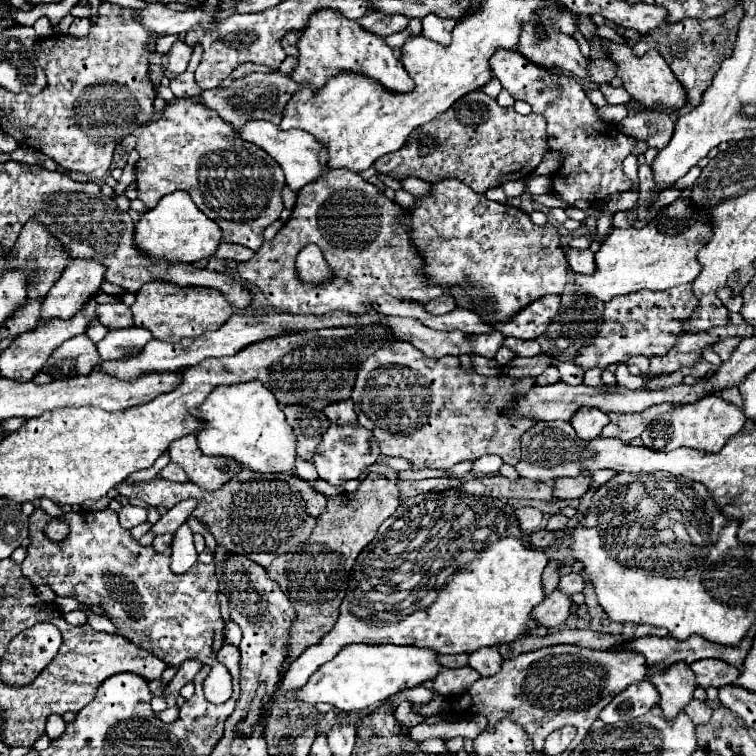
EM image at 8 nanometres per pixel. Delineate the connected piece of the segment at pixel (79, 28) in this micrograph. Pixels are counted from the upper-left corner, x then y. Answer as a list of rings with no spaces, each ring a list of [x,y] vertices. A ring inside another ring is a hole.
[[[74,18],[68,34],[74,38],[82,38],[82,36],[88,36],[88,32],[90,32],[90,20],[88,18]]]

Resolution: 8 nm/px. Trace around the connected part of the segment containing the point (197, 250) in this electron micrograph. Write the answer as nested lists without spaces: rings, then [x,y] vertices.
[[[180,190],[164,196],[156,208],[144,212],[134,228],[136,248],[142,248],[142,254],[146,254],[152,260],[166,260],[170,264],[172,262],[192,264],[202,258],[210,258],[216,252],[220,238],[222,238],[220,226],[196,208],[188,192]]]

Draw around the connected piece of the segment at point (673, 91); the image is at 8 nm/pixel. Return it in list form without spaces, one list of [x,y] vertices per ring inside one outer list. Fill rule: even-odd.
[[[604,40],[602,42],[608,58],[616,64],[616,76],[622,80],[624,88],[628,90],[628,94],[642,102],[644,106],[652,106],[652,104],[660,104],[660,106],[668,106],[668,108],[674,108],[674,110],[680,110],[684,104],[686,104],[686,92],[682,88],[682,84],[672,76],[672,70],[668,68],[666,60],[656,52],[646,52],[644,56],[634,56],[632,48],[624,42],[624,44],[618,44],[618,42],[612,42],[612,40]]]

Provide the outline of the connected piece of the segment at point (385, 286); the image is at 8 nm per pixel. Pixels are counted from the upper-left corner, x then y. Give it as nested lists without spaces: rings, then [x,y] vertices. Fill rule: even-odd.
[[[344,168],[330,170],[328,174],[316,178],[312,184],[306,184],[298,192],[298,200],[290,220],[282,226],[282,230],[270,242],[264,242],[262,248],[248,262],[238,264],[240,276],[256,284],[274,308],[280,308],[282,312],[288,312],[288,314],[318,314],[320,316],[320,314],[326,314],[328,310],[346,310],[350,314],[360,316],[364,312],[370,312],[370,302],[382,294],[392,294],[394,298],[402,302],[408,300],[408,302],[426,304],[432,298],[448,294],[448,288],[424,284],[424,276],[420,274],[422,258],[416,254],[416,250],[412,248],[412,242],[408,240],[408,222],[404,222],[408,218],[404,216],[402,210],[404,208],[394,204],[394,200],[386,198],[380,188],[362,180],[360,174],[348,172]],[[308,244],[320,246],[324,260],[328,262],[332,270],[332,280],[324,284],[304,284],[300,278],[294,278],[296,256]]]

